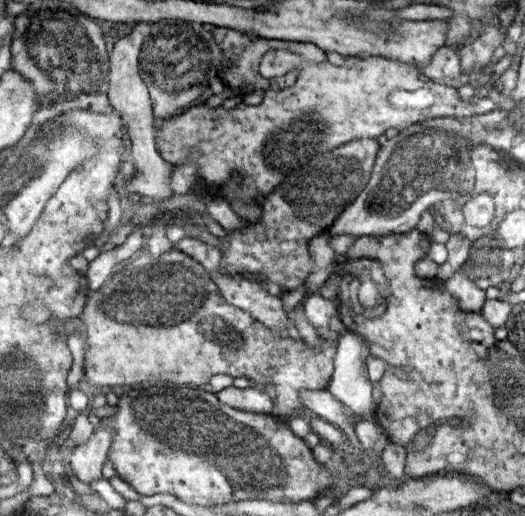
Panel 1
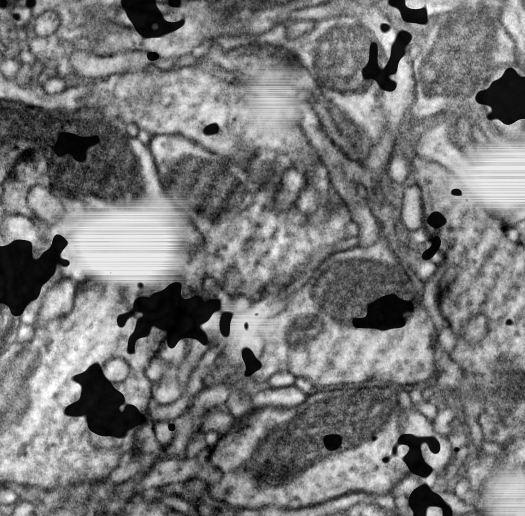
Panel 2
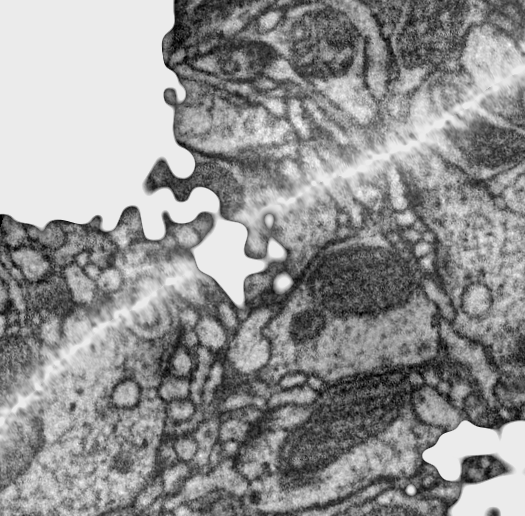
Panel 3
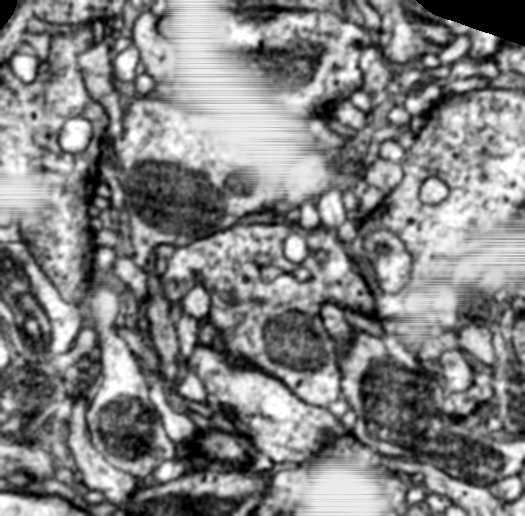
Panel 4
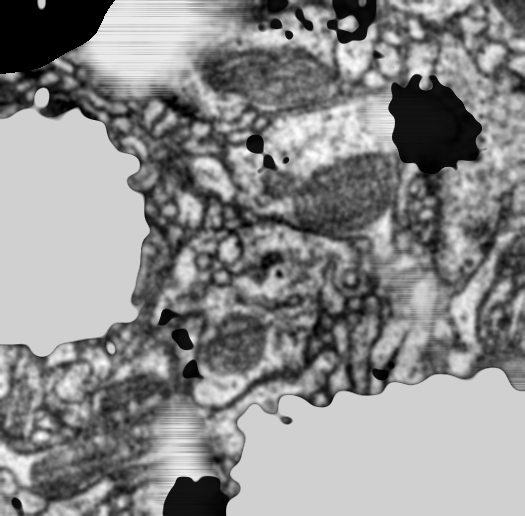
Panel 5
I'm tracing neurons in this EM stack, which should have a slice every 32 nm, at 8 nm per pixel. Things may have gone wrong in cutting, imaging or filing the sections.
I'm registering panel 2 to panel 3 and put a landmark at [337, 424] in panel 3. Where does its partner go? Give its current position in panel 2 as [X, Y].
[319, 430]

